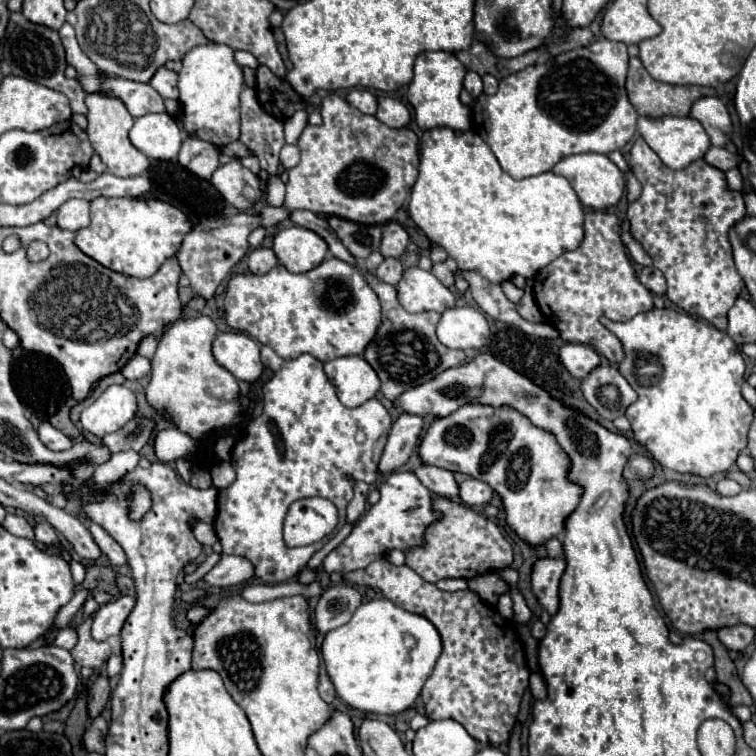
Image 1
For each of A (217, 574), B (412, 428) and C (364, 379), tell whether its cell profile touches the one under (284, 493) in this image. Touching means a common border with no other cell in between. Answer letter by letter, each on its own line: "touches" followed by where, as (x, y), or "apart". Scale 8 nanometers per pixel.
A: touches (239, 555)
B: touches (383, 449)
C: touches (336, 393)

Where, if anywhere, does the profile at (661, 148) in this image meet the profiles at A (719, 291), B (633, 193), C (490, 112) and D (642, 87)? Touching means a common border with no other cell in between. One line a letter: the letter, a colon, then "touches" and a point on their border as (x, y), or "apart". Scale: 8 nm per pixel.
A: touches (662, 160)
B: apart
C: touches (636, 125)
D: touches (663, 115)

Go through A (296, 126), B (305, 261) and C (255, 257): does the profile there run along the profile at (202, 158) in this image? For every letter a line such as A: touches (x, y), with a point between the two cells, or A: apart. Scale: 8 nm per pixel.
A: apart
B: apart
C: apart

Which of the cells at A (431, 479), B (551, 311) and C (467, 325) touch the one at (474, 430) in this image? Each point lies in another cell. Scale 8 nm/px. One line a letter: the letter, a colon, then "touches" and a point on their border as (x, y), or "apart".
A: touches (438, 466)
B: apart
C: apart

